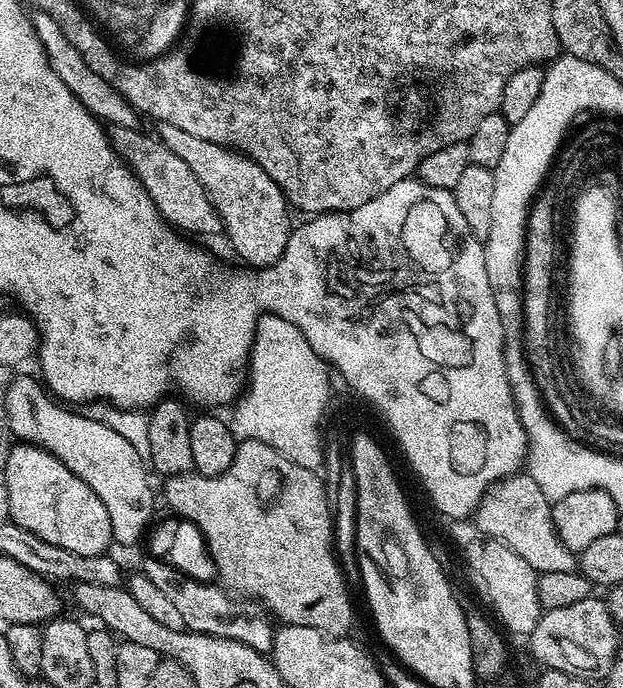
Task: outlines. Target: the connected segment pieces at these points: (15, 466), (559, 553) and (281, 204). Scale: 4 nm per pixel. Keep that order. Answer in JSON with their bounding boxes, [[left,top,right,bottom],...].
[[2,442,114,555],[474,474,577,573],[155,122,294,266]]

